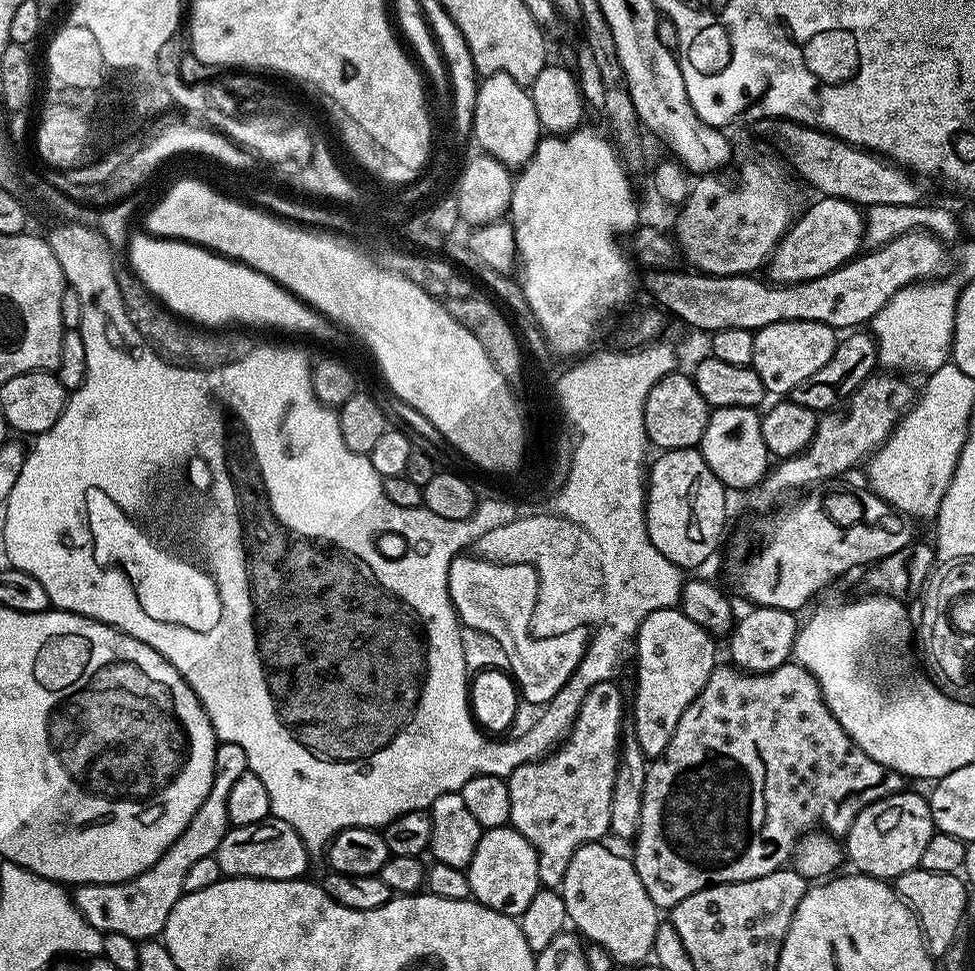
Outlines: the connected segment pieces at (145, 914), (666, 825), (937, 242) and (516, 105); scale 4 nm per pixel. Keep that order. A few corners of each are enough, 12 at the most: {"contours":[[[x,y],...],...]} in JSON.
{"contours":[[[221,743],[216,773],[166,854],[121,884],[81,884],[76,908],[100,932],[159,937],[186,873],[215,856],[226,802],[248,771]],[[800,664],[717,666],[648,765],[670,910],[847,837],[906,777]],[[910,231],[810,282],[652,270],[642,288],[697,332],[783,320],[856,330],[906,285],[947,277]],[[499,72],[477,90],[471,135],[510,170],[542,139],[528,88]]]}

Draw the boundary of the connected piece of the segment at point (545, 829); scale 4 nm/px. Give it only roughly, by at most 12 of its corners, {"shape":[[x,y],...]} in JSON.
{"shape":[[611,678],[506,777],[510,824],[559,889],[610,832],[626,704]]}

